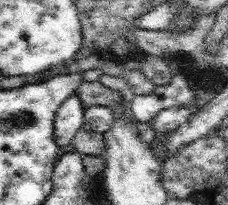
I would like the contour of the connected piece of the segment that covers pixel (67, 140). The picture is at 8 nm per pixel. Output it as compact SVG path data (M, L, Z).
M71 95L56 111L55 141L60 147L68 146L84 125L84 106L77 95Z

